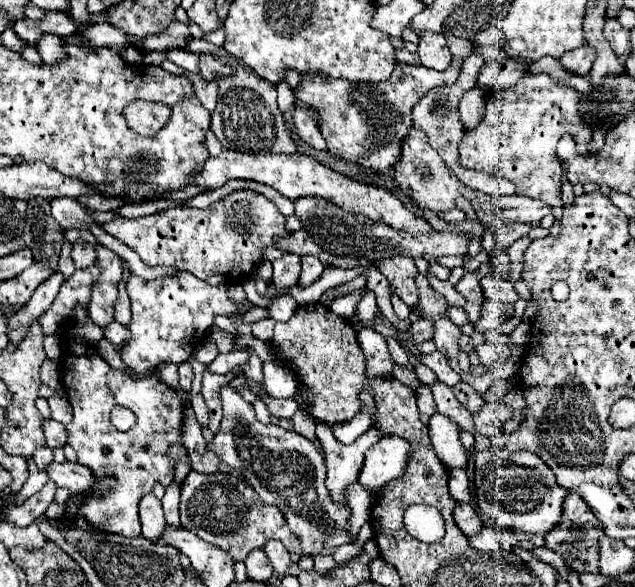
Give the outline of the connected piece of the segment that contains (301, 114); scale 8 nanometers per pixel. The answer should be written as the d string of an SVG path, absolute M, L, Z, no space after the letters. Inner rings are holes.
M295 109L295 129L297 129L297 135L309 143L311 147L315 149L327 149L327 143L317 127L317 115L309 109Z

